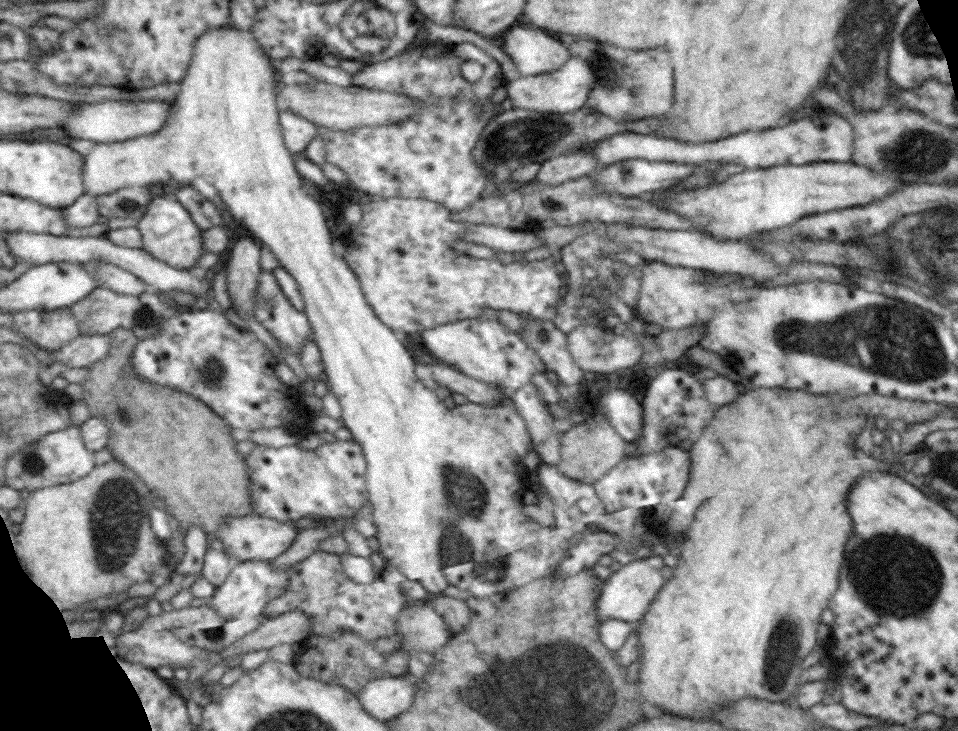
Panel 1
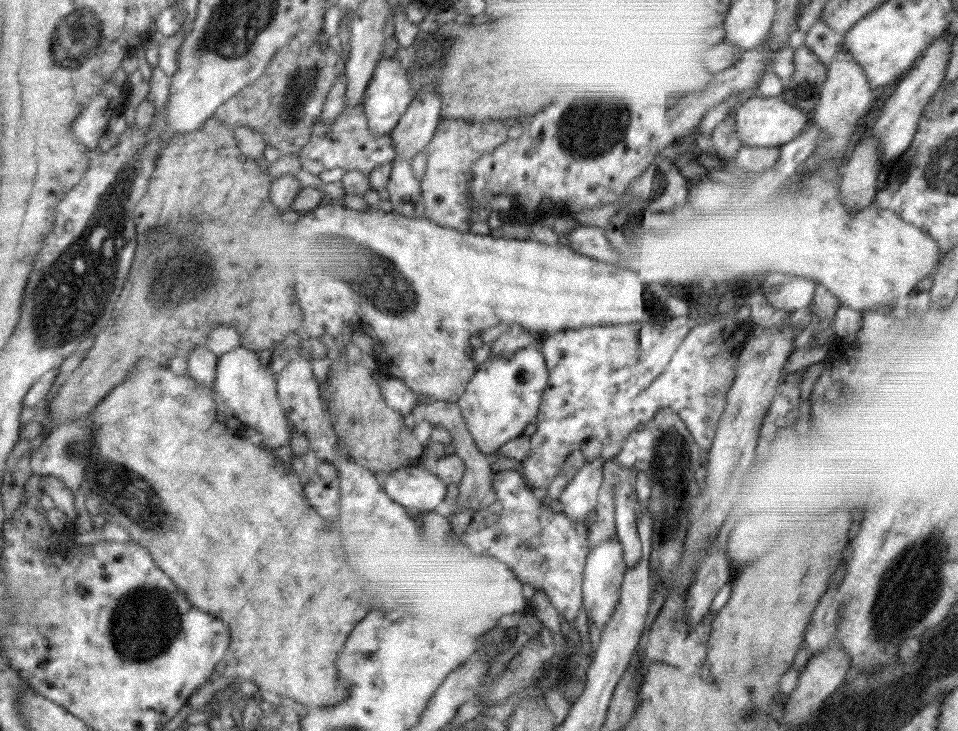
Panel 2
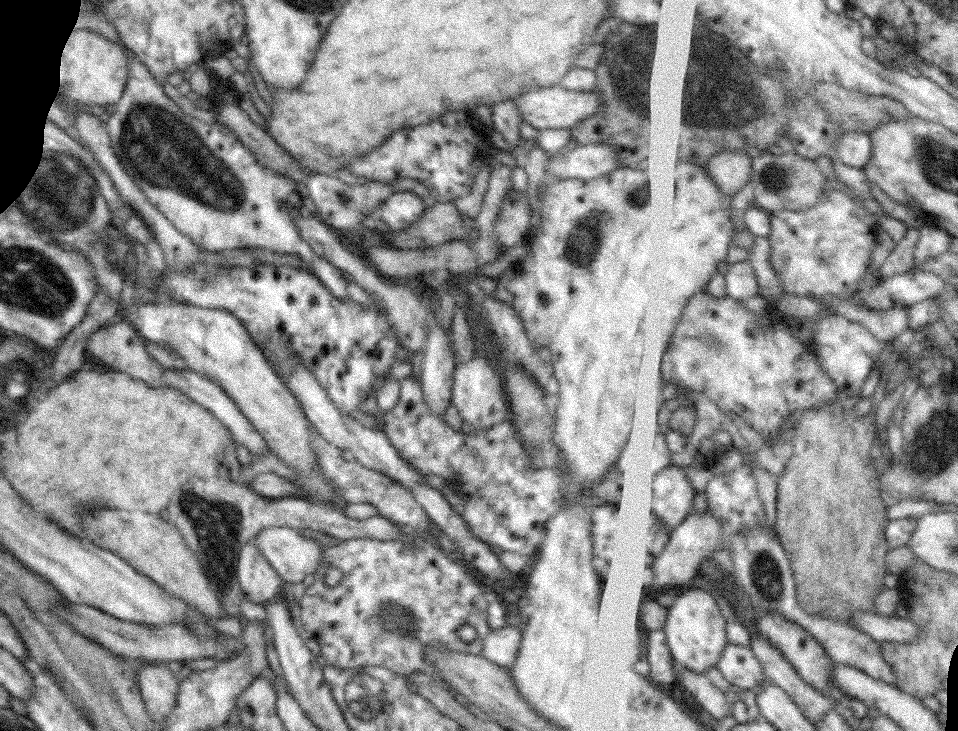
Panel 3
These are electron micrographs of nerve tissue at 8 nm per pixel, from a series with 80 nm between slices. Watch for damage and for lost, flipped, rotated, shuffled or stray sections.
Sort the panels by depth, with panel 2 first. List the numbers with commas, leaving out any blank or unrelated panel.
2, 1, 3

